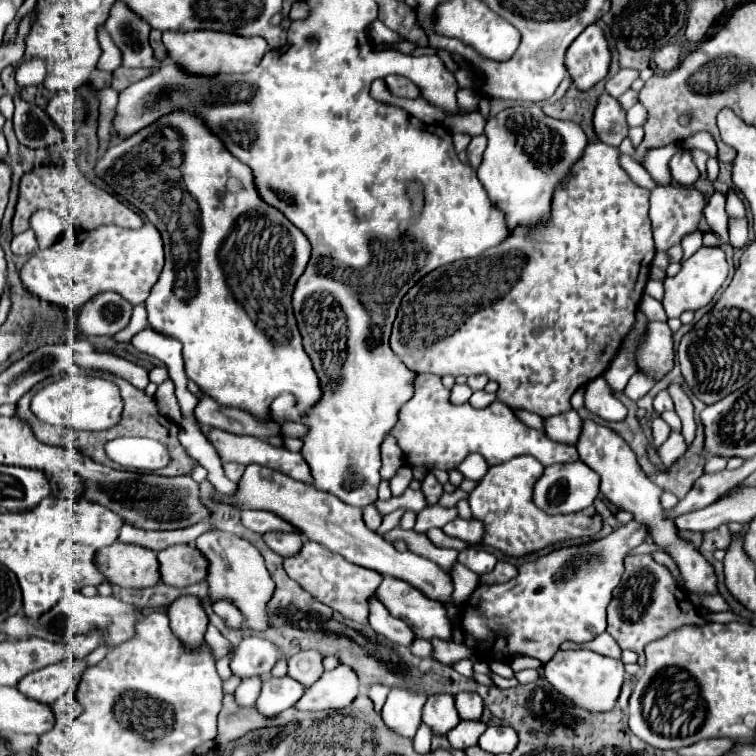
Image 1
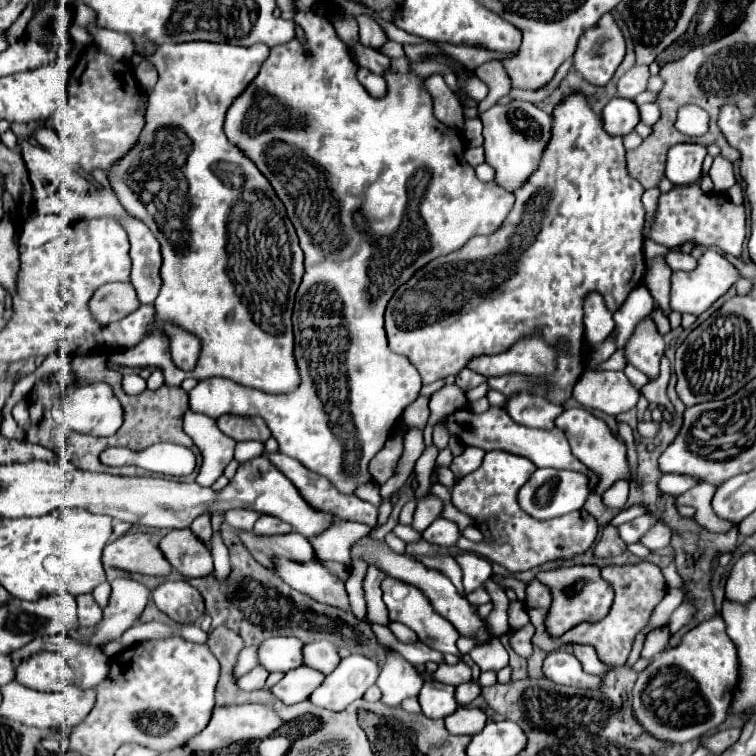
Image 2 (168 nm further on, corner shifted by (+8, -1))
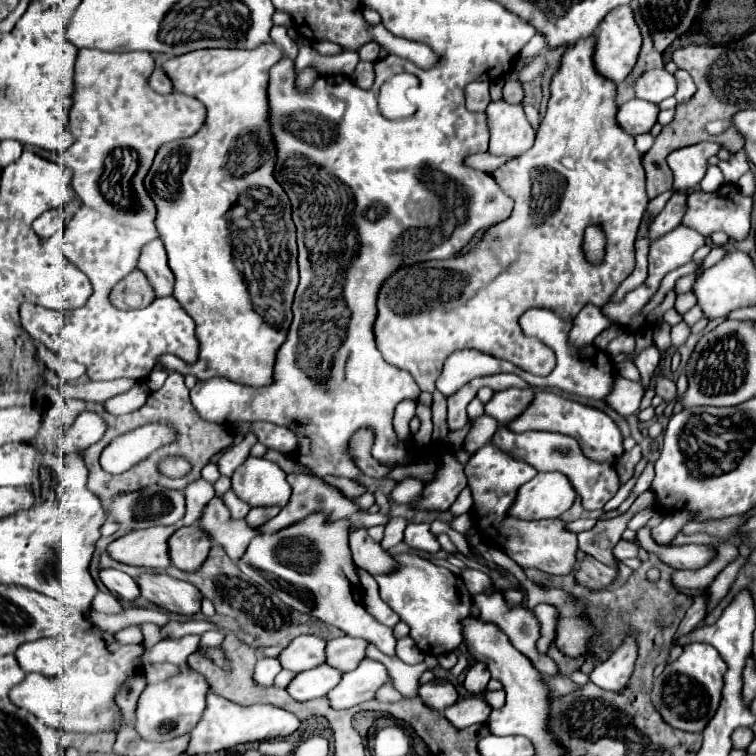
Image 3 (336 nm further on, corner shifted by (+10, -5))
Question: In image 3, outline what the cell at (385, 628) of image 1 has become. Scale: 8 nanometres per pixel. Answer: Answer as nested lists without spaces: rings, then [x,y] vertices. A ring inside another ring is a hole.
[[[366,530],[350,534],[350,550],[354,564],[366,570],[374,578],[388,576],[400,568],[398,560],[388,550],[384,550],[378,542],[370,540]]]

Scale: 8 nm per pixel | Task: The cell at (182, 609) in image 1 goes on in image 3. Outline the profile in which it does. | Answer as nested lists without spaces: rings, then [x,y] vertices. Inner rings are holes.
[[[144,572],[136,582],[142,596],[166,612],[182,616],[194,616],[200,612],[202,594],[190,582],[152,572]]]

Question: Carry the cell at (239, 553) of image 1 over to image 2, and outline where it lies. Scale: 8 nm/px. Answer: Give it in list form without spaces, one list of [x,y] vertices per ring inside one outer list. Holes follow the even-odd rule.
[[[200,514],[200,516],[190,524],[192,532],[194,532],[200,540],[204,540],[204,544],[208,544],[208,542],[210,542],[210,536],[212,536],[212,528],[210,528],[208,516],[210,516],[210,514]]]

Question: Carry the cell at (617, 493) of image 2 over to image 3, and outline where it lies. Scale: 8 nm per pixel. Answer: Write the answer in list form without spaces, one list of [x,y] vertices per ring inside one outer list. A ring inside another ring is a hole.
[[[634,446],[630,452],[624,452],[622,454],[622,458],[618,460],[618,466],[616,466],[616,472],[618,472],[622,484],[626,484],[634,476],[634,468],[640,462],[640,458],[642,458],[640,446]]]

